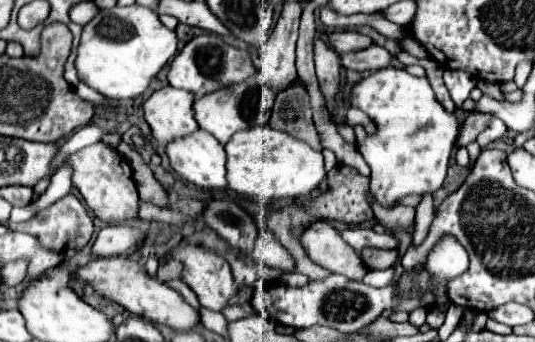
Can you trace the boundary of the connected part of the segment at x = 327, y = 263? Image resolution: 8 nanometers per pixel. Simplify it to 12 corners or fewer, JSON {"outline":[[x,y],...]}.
{"outline":[[330,222],[302,234],[310,260],[330,272],[362,280],[358,252]]}

